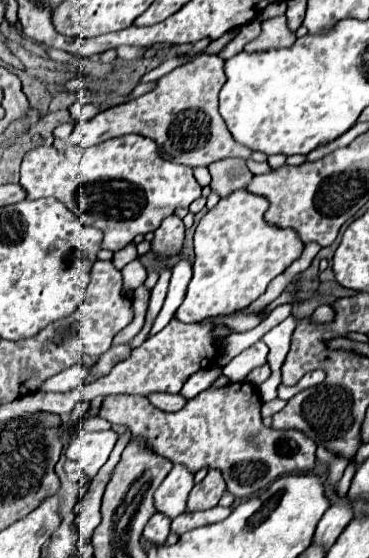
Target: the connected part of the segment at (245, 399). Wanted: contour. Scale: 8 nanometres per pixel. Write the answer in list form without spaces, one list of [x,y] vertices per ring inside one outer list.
[[[234,382],[224,388],[200,392],[174,414],[158,410],[146,398],[110,394],[102,400],[100,418],[110,424],[128,426],[132,436],[142,438],[156,454],[166,456],[174,464],[180,462],[188,466],[190,472],[198,472],[204,466],[222,470],[228,492],[236,498],[248,498],[280,476],[286,476],[288,470],[308,472],[316,464],[316,444],[298,430],[266,428],[262,424],[260,406],[262,400],[252,384]]]

